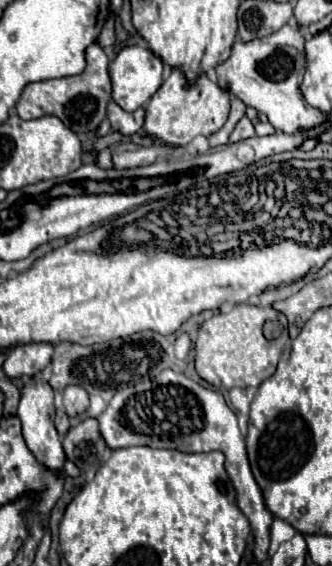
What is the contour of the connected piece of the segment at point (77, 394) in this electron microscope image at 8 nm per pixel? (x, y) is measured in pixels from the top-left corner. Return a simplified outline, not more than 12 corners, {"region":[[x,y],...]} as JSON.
{"region":[[77,384],[63,390],[63,404],[69,416],[83,414],[89,394]]}

